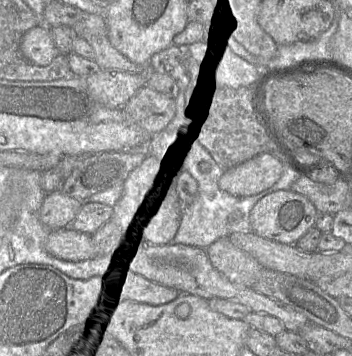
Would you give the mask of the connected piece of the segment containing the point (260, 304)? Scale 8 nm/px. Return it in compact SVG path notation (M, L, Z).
M171 243L150 248L131 249L120 254L113 254L113 266L142 274L156 283L175 288L181 293L190 293L206 300L219 298L243 304L251 312L266 313L278 318L287 331L297 332L301 327L310 323L304 314L291 307L255 292L252 288L229 281L212 265L207 250L204 248Z

